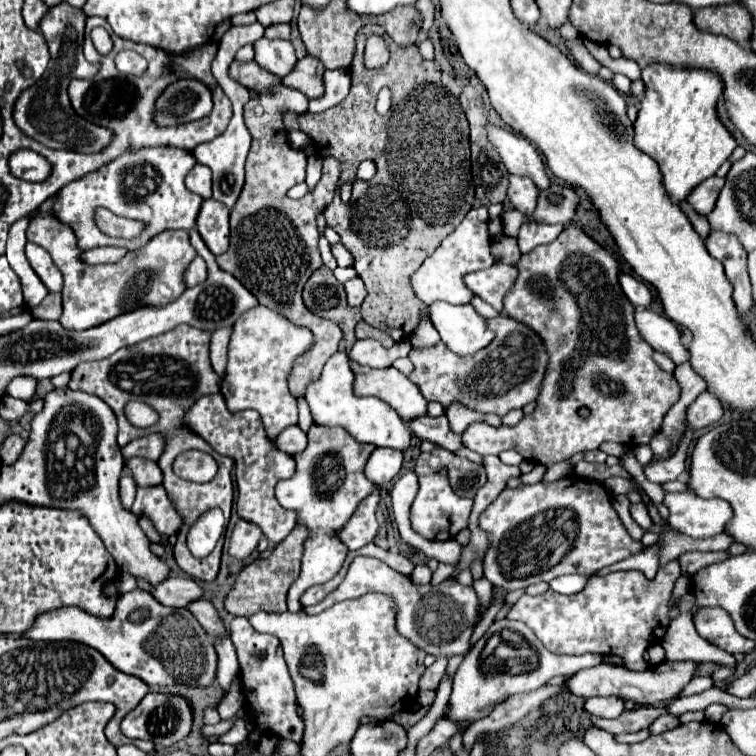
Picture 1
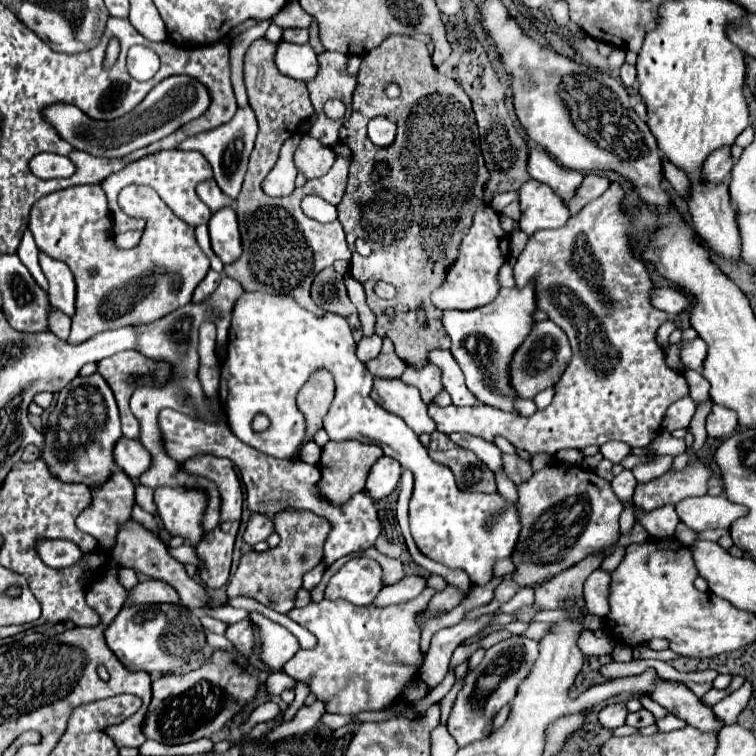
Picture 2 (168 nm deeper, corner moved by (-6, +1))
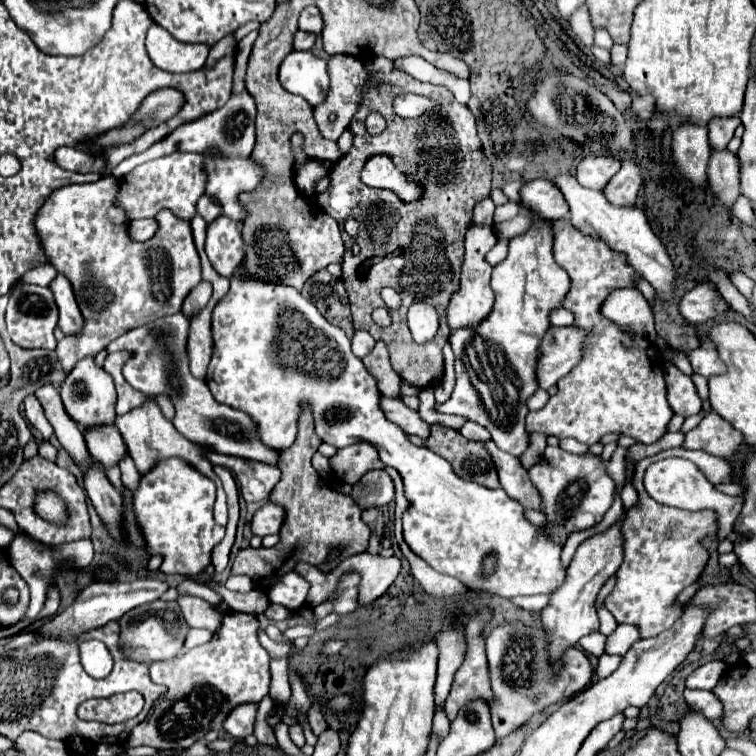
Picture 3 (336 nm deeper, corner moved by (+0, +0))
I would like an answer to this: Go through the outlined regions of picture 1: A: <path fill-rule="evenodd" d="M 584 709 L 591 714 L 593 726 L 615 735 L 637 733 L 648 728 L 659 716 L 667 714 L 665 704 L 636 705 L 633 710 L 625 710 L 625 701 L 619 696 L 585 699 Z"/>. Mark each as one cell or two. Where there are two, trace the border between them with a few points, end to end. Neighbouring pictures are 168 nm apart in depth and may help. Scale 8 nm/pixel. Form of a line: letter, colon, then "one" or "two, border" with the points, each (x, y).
A: two, border (625, 711), (612, 718), (591, 715)

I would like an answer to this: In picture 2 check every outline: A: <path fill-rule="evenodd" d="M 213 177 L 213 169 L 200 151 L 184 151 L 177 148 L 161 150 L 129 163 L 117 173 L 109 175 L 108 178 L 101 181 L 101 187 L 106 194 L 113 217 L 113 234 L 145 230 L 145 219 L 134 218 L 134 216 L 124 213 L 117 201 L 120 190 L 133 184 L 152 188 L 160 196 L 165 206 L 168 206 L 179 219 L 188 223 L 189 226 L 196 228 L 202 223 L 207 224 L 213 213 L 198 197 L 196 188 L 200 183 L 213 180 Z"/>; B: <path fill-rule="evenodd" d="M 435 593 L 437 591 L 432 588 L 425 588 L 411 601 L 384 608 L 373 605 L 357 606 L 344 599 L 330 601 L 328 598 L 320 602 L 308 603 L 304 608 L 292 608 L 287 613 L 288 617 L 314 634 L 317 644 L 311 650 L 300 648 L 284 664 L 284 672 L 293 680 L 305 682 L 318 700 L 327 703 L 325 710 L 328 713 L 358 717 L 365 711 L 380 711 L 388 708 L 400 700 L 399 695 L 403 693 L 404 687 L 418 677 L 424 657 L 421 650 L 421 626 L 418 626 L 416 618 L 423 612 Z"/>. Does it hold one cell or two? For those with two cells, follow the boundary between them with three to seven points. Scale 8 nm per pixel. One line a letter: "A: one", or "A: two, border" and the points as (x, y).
A: one
B: one

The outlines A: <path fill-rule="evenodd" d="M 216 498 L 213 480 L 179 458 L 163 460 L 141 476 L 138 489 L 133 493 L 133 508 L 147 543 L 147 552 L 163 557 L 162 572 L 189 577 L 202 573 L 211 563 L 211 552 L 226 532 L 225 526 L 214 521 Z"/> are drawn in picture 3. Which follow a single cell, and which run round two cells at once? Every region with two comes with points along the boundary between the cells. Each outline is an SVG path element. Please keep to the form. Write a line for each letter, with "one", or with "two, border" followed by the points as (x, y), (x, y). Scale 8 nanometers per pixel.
A: one

